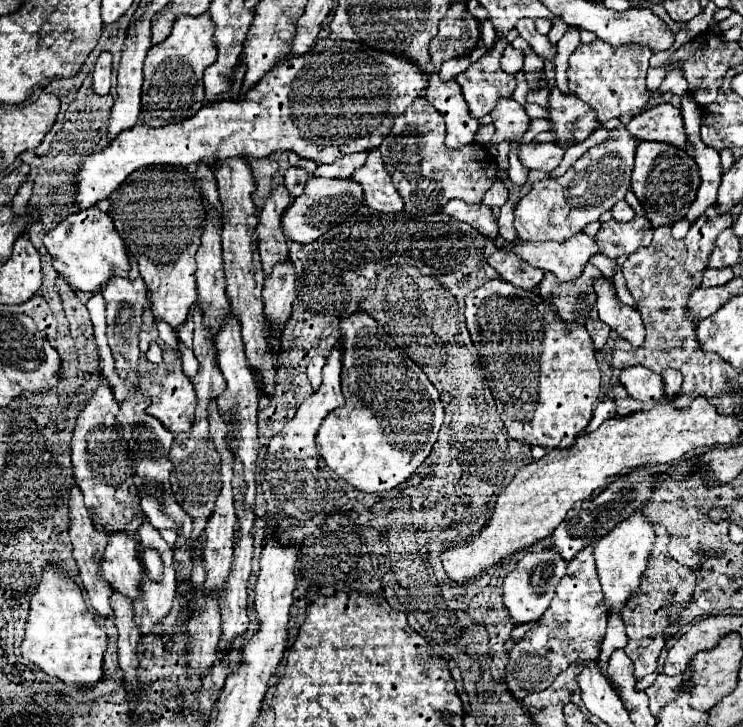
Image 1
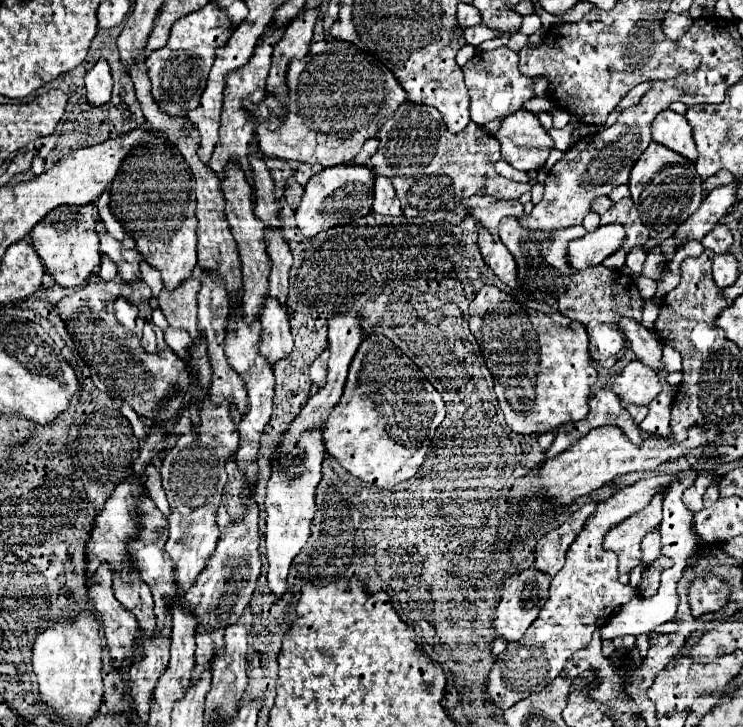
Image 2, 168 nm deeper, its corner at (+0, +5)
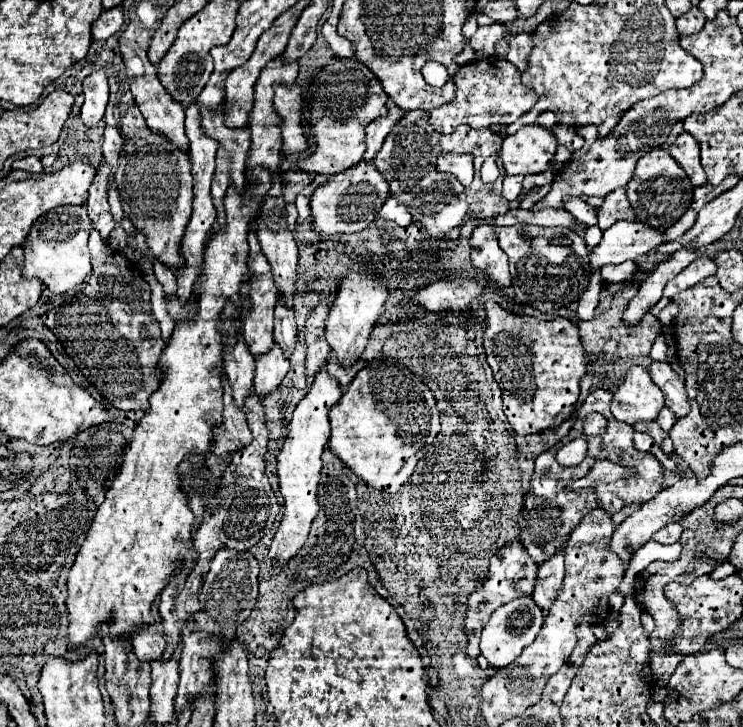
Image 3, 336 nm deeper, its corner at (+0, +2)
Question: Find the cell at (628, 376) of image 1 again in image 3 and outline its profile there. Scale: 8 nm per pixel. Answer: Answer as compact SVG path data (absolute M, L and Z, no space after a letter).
M630 367L624 383L614 393L612 415L628 425L640 421L656 421L660 409L664 407L664 397L658 385L652 381L644 367Z

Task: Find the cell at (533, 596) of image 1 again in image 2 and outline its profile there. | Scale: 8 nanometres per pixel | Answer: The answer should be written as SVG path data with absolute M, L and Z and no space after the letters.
M534 566L518 570L508 576L508 580L504 582L504 588L502 588L502 600L500 600L500 604L496 608L496 616L494 616L496 638L504 638L506 642L522 640L524 632L528 630L528 626L534 622L534 618L546 604L550 582L552 582L552 576L542 570L536 570Z

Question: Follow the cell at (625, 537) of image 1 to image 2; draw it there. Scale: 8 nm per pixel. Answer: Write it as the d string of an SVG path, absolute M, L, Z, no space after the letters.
M656 494L646 508L634 516L622 520L604 536L604 550L612 550L618 556L618 572L630 572L640 564L640 542L662 520L662 496Z

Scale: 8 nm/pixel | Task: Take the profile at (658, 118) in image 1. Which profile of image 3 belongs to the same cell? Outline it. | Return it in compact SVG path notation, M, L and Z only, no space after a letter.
M682 133L676 139L676 143L668 147L668 153L686 171L692 187L700 187L706 183L706 173L700 165L700 149L698 149L698 143L694 143L694 137L690 137L688 133Z

